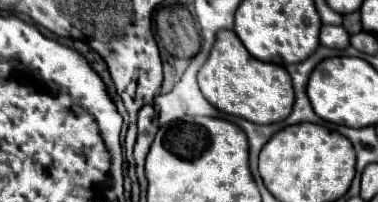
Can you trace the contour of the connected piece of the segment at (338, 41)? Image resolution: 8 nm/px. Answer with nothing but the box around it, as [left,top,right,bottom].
[320,26,350,50]

